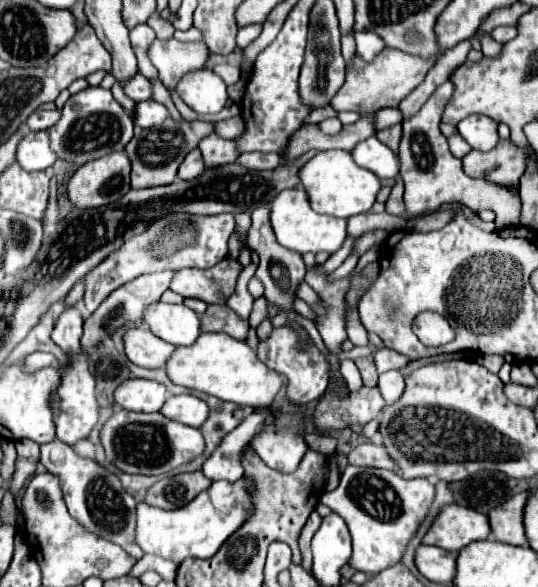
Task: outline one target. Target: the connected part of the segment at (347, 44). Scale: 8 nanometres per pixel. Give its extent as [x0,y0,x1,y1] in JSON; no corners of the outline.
[342,32,356,62]

